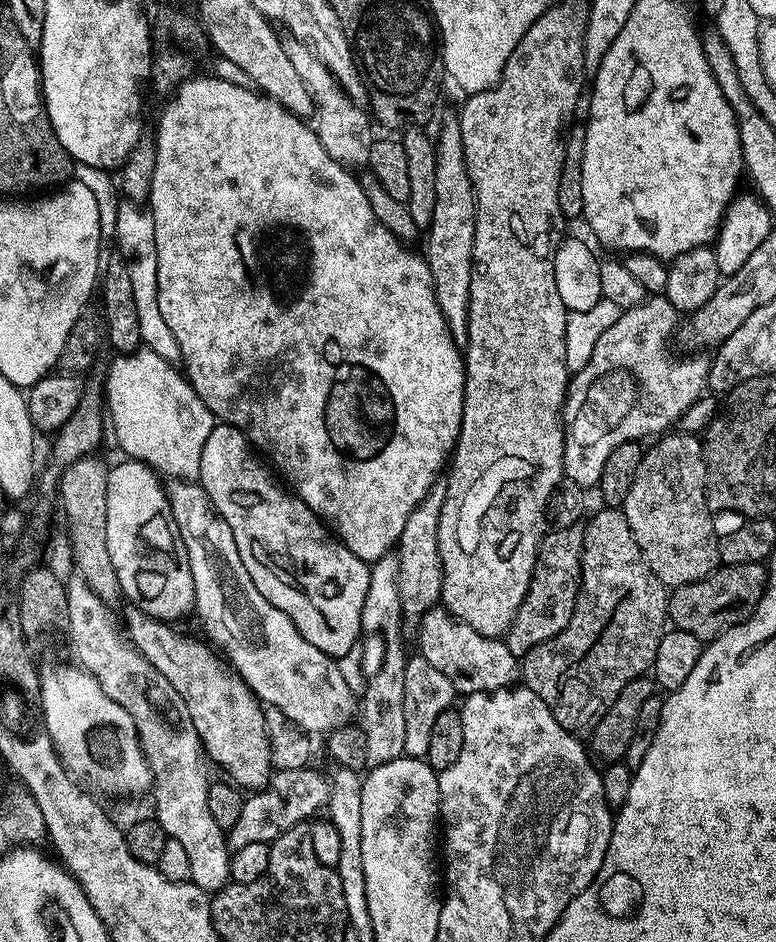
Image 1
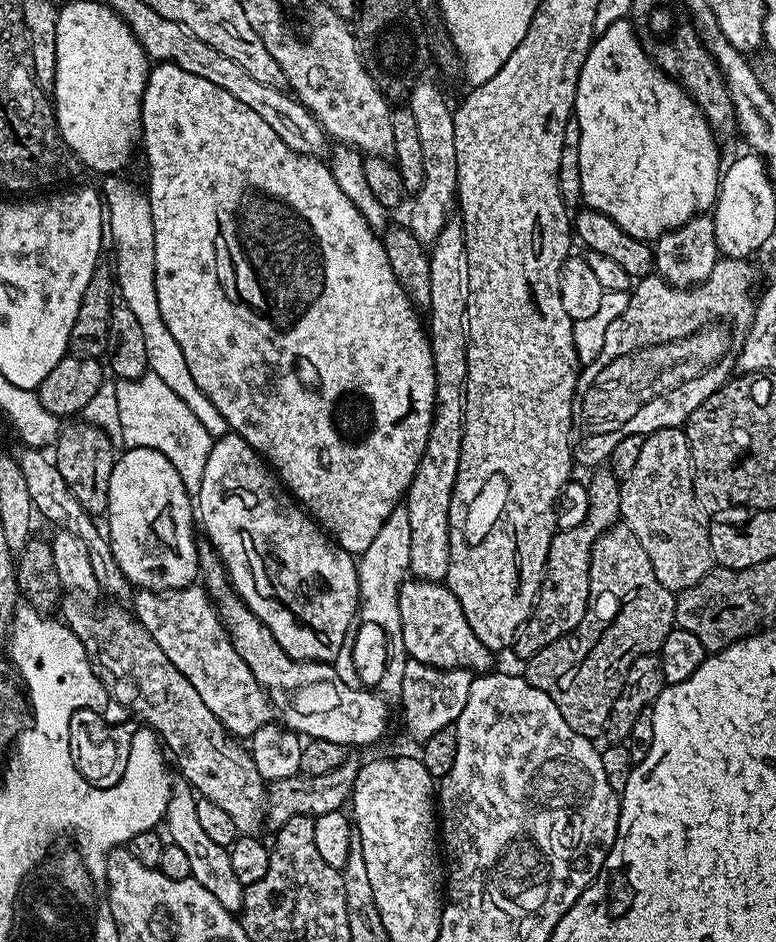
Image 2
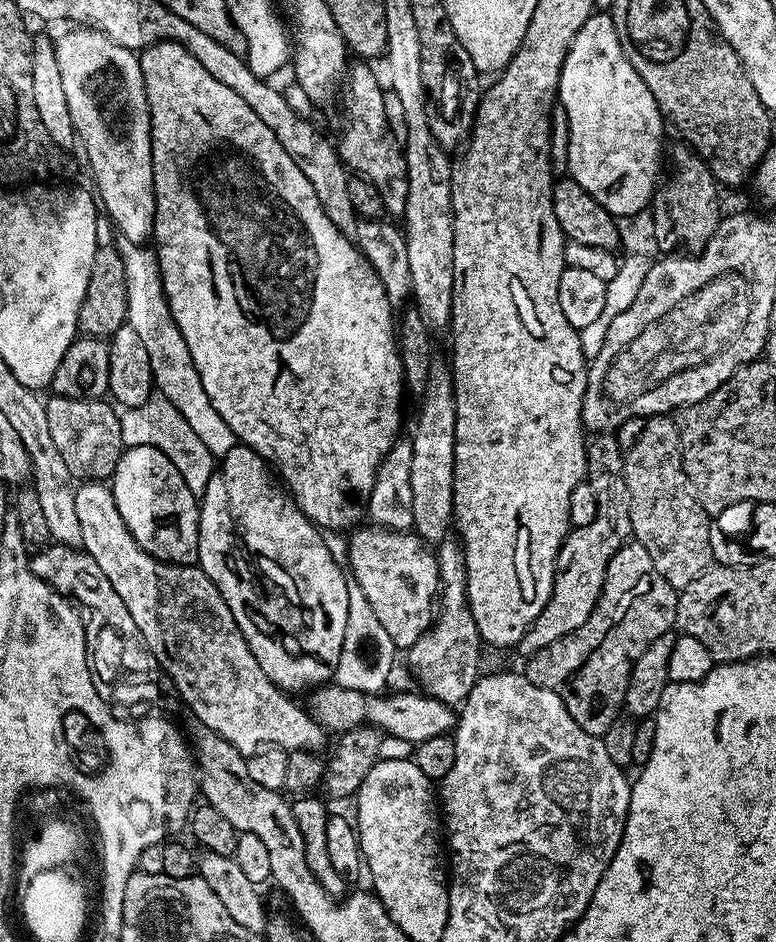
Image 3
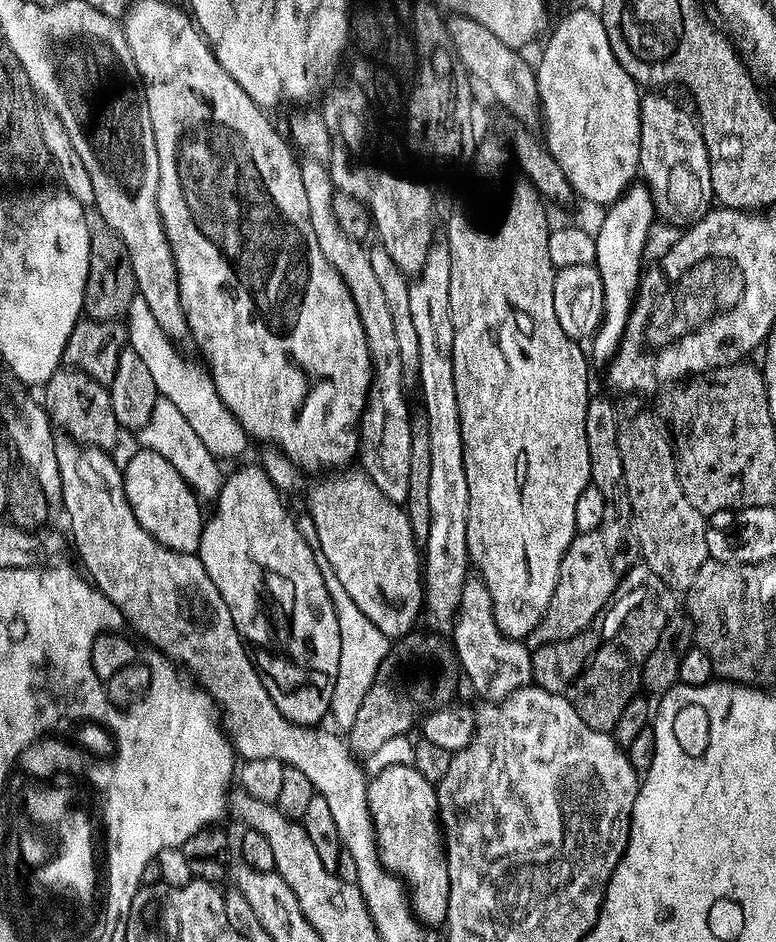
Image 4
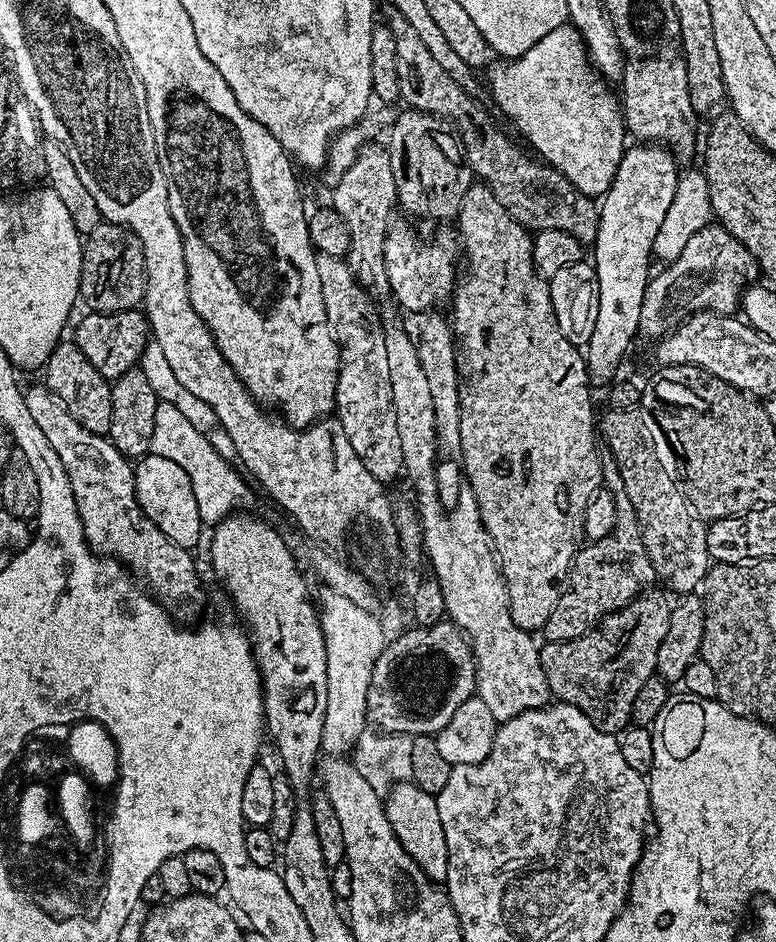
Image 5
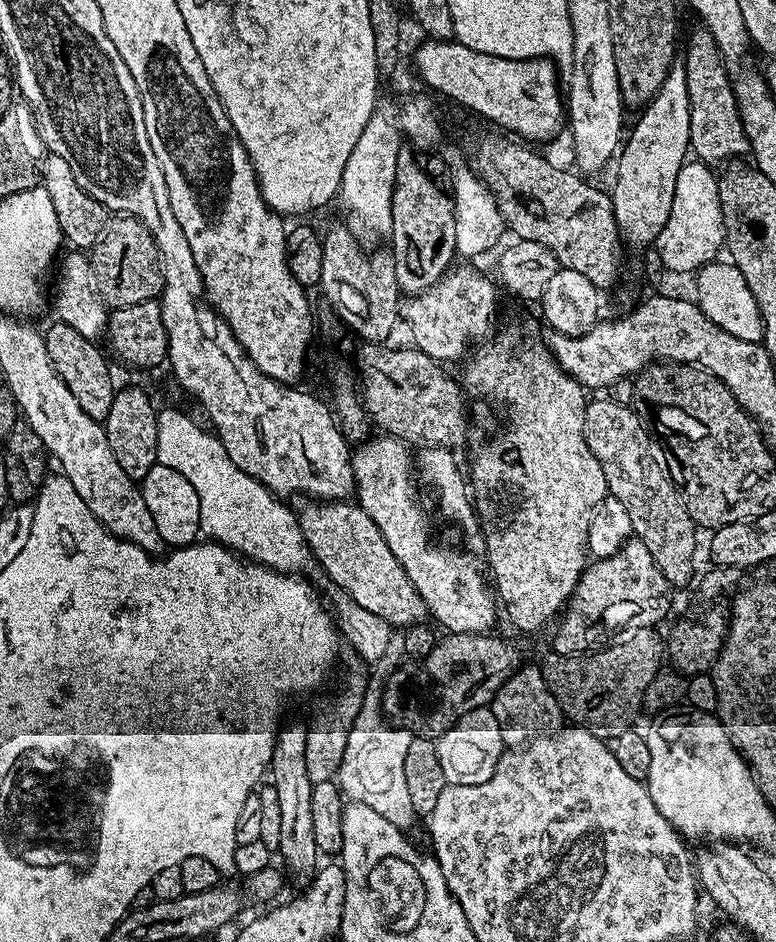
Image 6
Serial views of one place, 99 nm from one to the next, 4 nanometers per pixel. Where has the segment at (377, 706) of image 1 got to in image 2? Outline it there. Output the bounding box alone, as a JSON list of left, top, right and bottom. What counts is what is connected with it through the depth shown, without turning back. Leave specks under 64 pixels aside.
[356,506,411,698]

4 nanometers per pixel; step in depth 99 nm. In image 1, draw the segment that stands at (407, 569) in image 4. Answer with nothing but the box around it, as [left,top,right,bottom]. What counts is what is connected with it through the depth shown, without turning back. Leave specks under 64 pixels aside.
[419,606,518,693]

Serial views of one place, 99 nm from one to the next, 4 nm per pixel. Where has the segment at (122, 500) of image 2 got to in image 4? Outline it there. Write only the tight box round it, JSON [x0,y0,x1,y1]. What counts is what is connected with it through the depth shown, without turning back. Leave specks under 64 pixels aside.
[122,448,206,553]

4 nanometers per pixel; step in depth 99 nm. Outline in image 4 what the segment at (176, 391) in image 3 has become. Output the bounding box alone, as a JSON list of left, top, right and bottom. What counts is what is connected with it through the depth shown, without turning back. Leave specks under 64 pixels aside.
[126,295,250,462]

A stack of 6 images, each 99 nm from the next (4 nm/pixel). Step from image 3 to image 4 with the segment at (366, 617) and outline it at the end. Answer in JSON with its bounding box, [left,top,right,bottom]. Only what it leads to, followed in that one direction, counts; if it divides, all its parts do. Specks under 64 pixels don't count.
[320,560,390,730]

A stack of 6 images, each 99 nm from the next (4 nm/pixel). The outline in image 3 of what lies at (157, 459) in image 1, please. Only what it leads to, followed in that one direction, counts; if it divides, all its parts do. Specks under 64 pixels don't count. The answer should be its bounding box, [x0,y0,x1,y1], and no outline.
[119,394,214,497]

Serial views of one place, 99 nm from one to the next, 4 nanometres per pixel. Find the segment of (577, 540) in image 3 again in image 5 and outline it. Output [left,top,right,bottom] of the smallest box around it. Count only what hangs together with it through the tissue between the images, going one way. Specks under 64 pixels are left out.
[542,455,656,641]

